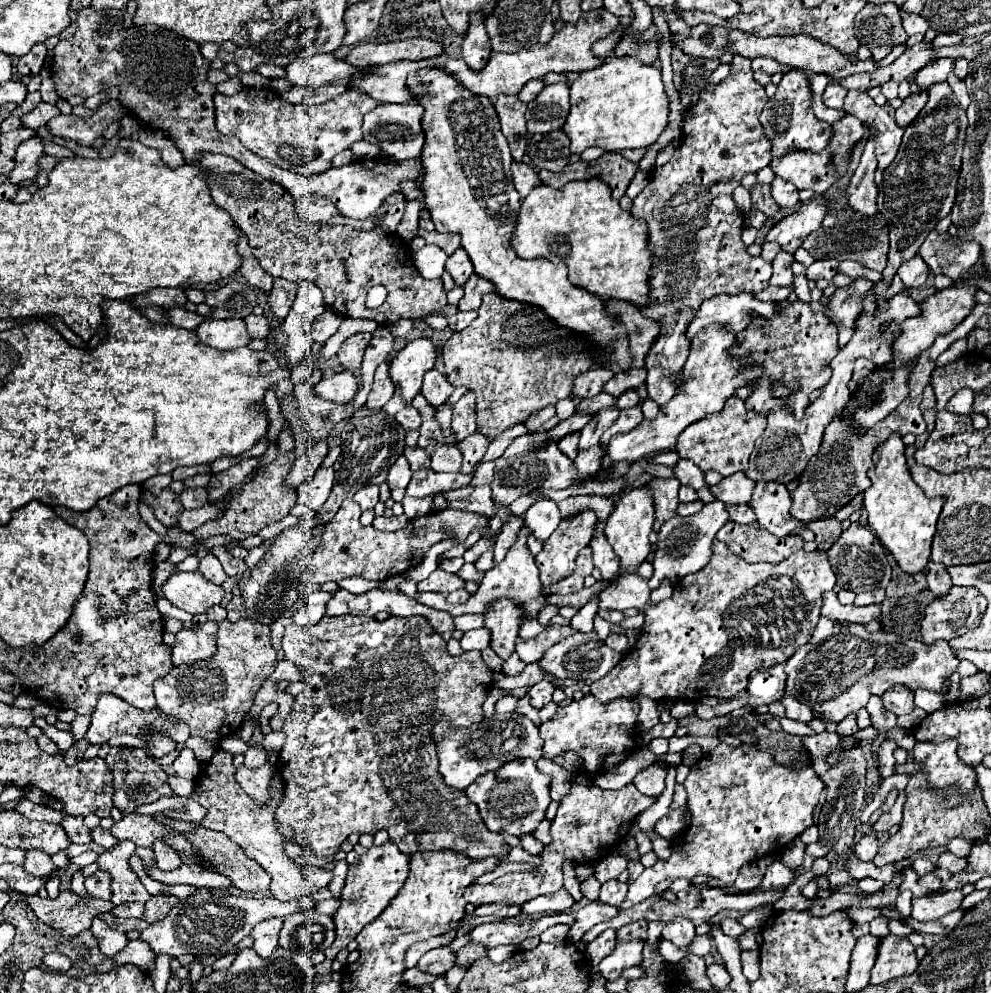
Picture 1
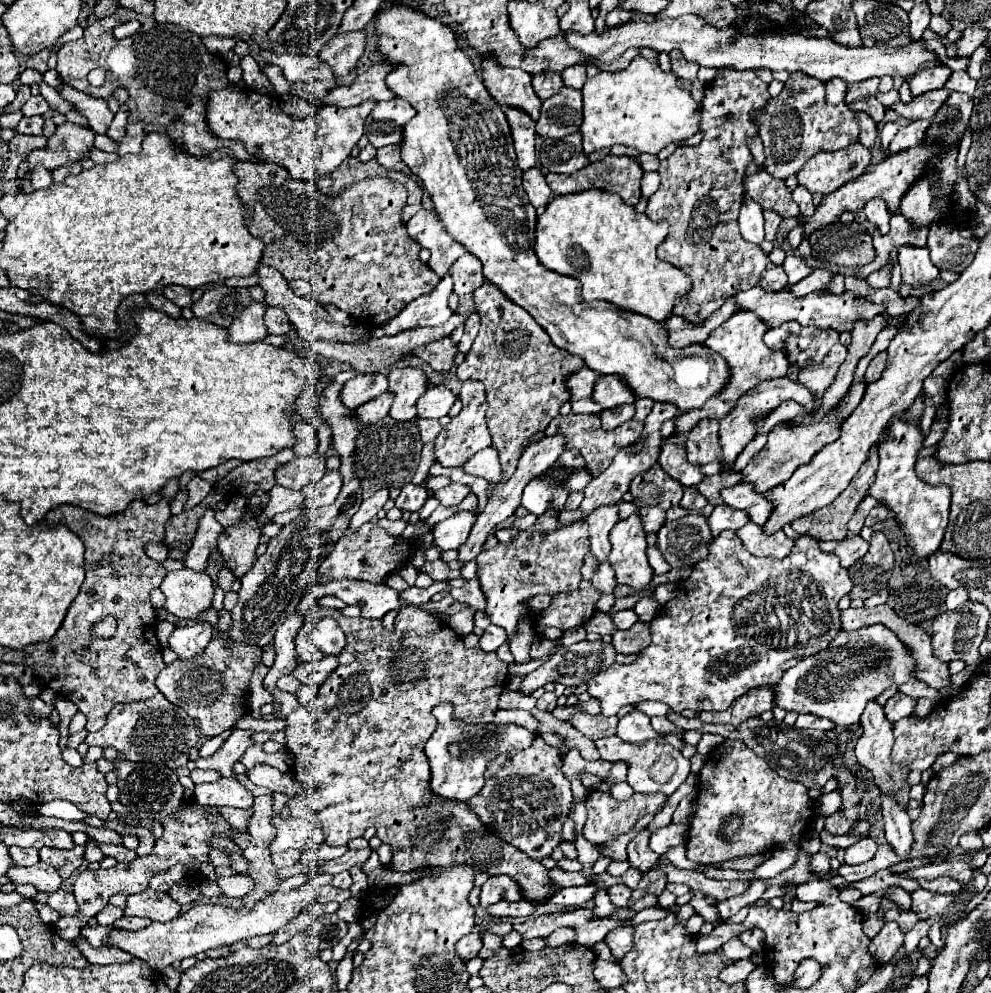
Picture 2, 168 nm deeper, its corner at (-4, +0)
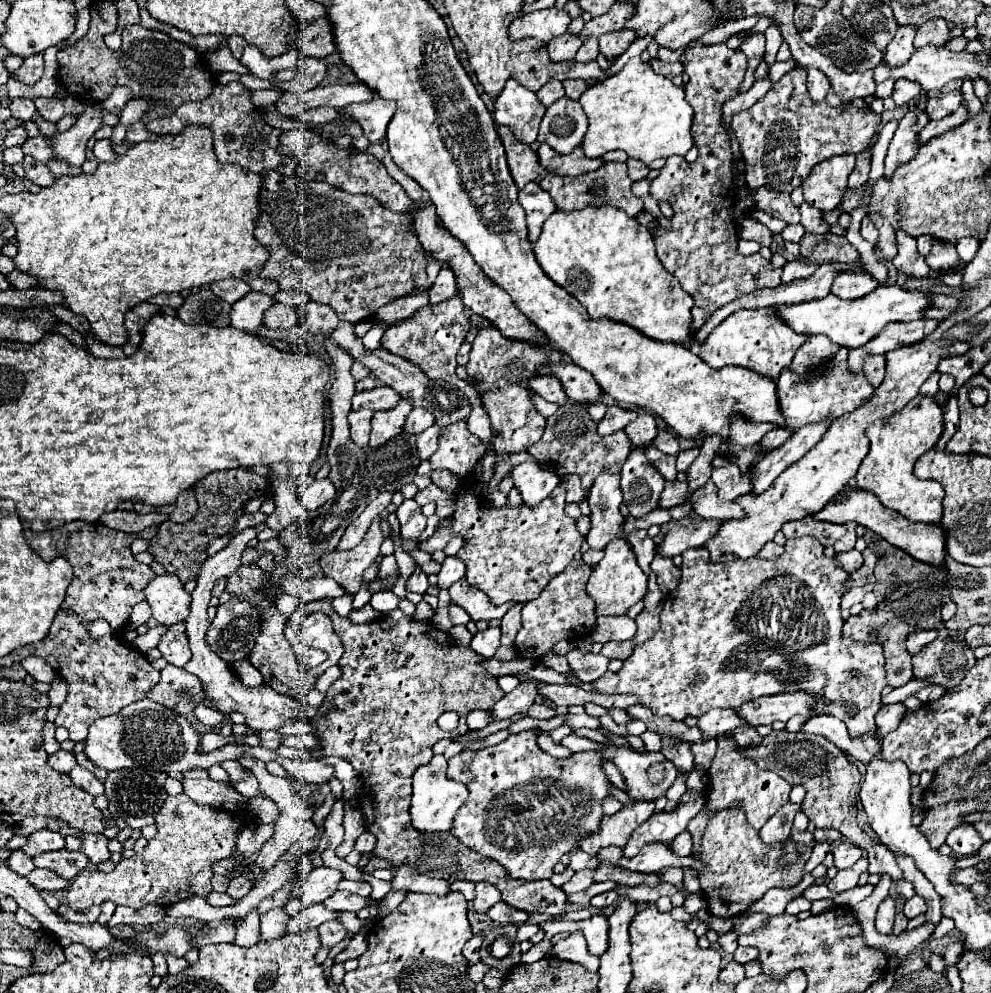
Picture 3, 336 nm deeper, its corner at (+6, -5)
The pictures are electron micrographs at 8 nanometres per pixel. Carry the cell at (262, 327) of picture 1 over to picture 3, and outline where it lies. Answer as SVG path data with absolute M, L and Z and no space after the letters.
M274 303L264 315L264 325L270 329L290 329L294 325L304 325L304 321L306 311L302 307L290 307L282 303Z

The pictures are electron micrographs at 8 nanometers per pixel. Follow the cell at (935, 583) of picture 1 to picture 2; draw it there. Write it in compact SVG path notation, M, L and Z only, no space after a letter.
M956 588L956 590L950 590L948 596L946 596L946 608L948 610L956 610L962 606L962 602L968 600L968 592L964 588Z

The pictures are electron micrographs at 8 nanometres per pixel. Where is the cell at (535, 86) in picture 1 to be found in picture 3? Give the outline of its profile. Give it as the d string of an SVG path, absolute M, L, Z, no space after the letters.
M550 79L538 93L538 99L540 99L540 103L542 105L552 105L554 101L558 101L560 97L564 97L564 87L562 87L562 83L560 81L556 81L556 79Z

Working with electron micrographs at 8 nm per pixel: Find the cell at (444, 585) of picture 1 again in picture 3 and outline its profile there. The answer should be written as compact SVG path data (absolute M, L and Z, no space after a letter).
M378 591L372 595L370 605L372 605L372 609L376 609L380 613L390 613L392 609L398 607L398 601L400 599L392 591Z

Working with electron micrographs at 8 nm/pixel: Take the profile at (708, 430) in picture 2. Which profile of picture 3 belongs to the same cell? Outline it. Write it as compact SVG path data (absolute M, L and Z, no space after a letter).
M698 447L688 449L688 451L680 451L680 453L678 453L676 469L678 469L678 471L686 471L686 469L692 465L692 461L696 459L696 455L698 455Z

